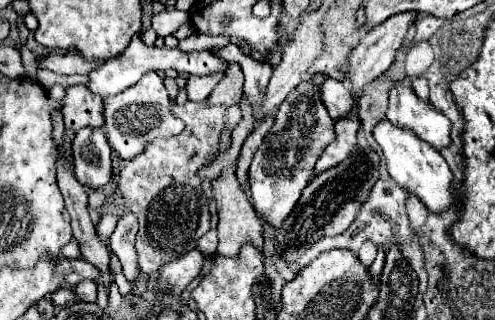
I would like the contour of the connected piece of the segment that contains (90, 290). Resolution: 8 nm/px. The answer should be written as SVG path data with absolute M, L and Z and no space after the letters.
M81 280L77 286L73 286L71 288L73 290L73 294L79 298L79 300L83 300L83 302L95 302L95 298L97 298L97 286L95 286L95 282L91 282L91 280Z

